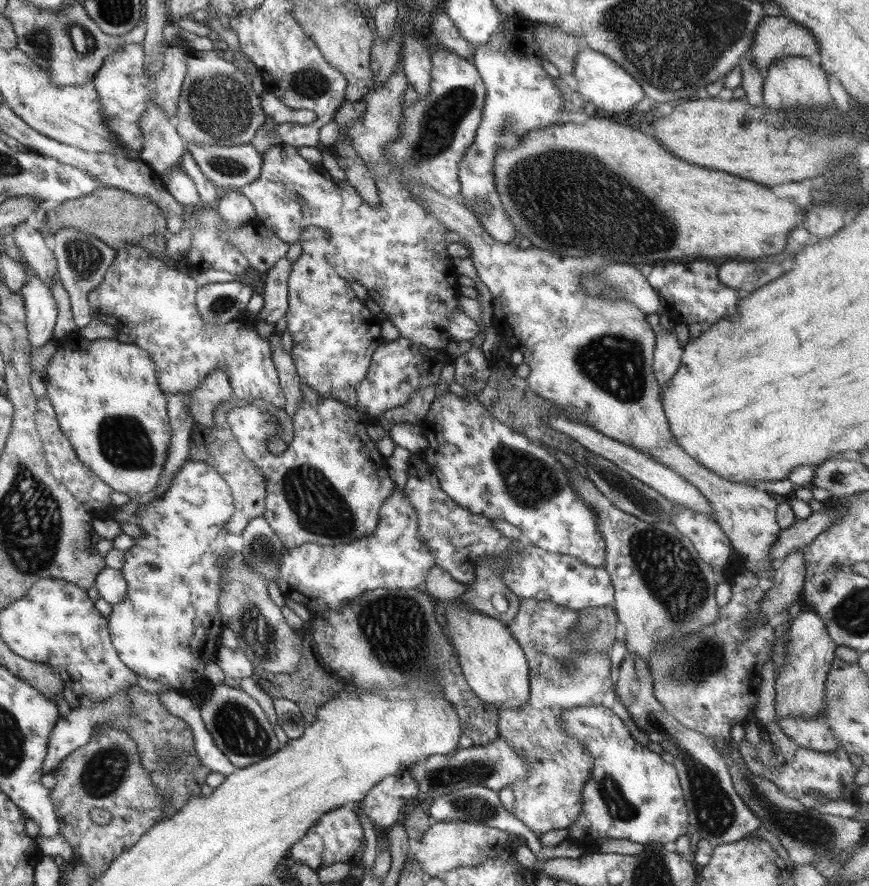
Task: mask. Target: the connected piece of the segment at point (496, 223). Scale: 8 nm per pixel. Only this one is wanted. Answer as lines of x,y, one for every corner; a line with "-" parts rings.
508,17
506,21
504,31
499,29
486,44
475,47
470,58
482,77
486,92
481,123
472,145
460,161
458,175
461,184
459,200
462,204
469,208
476,201
488,201
492,205
490,214
476,210
475,216
479,217
480,224
495,242
510,243
517,238
517,230
500,203
500,193
496,193
494,158
500,148
518,146
526,134
556,126
562,116
564,102
560,89
554,84
555,78
548,75
541,65
541,59
545,58
535,43
533,33
528,30
533,23
516,17

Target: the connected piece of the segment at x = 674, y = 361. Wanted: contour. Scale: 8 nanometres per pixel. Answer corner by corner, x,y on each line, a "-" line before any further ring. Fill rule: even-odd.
674,330
670,333
661,331
655,335
655,339
653,367
659,385
663,389
681,365
683,347
680,345

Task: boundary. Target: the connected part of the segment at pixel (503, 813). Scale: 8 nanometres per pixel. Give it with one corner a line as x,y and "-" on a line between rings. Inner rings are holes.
470,785
458,790
453,790
444,794
436,800
432,800
430,807
427,809
429,815
440,822
464,821
469,823
480,823
491,826
511,834
519,835
527,844
529,849
541,860
549,858
578,858
583,855
579,846
564,840
556,846
542,847
540,837
536,836
522,821
518,820
500,800
499,791
489,789
485,786

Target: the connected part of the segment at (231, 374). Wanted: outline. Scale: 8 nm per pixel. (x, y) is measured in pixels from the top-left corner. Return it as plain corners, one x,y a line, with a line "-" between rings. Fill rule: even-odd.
129,245
116,250
117,256
111,269
99,285
99,288
89,293
94,318
114,327
117,333
130,336
131,342
147,350
155,362
157,378
166,393
189,392
205,379
215,368
223,368
234,390
233,396
242,400
266,400
272,406
284,409
287,397
279,382
278,368
274,361
274,348
271,346
271,336
260,336
255,322
248,322
245,313
226,324
208,324
199,315
195,305
200,287
190,273
184,273
170,268
162,262
160,256
148,253
142,246

